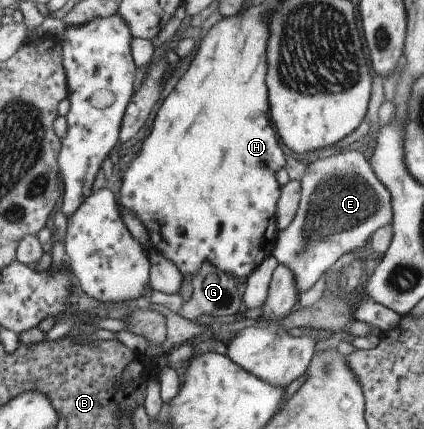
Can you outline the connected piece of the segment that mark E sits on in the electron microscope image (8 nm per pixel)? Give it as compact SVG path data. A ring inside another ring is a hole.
M346 151L317 159L308 165L301 182L298 213L286 229L279 229L273 249L281 265L293 271L300 292L312 289L336 257L364 247L378 228L392 225L390 194L360 152Z

